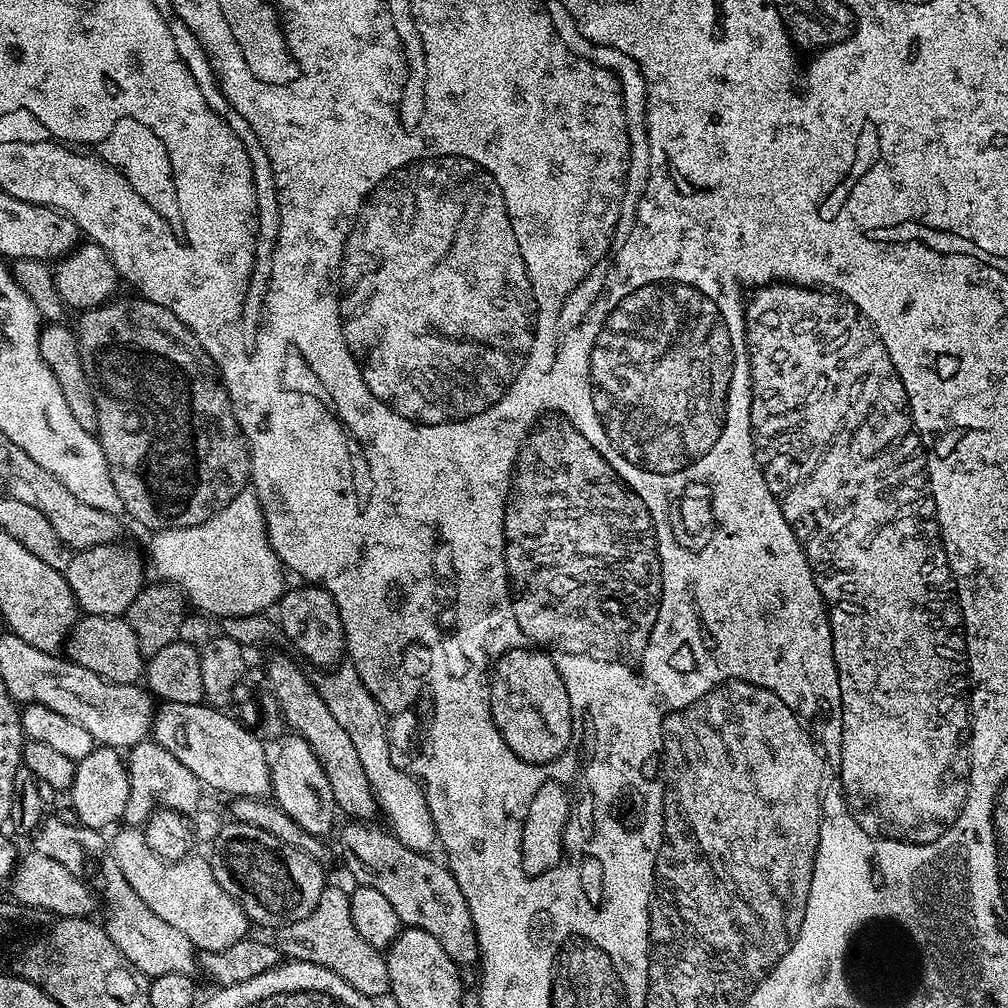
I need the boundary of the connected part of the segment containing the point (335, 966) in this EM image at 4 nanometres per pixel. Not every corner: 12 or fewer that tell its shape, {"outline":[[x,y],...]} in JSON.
{"outline":[[350,895],[279,929],[289,961],[317,964],[358,994],[391,993],[385,953],[358,934]]}

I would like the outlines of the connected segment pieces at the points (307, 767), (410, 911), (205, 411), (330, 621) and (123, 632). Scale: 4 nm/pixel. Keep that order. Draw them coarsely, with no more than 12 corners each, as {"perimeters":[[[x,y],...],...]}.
{"perimeters":[[[301,736],[279,741],[271,799],[324,838],[338,817],[330,778]],[[376,822],[340,832],[357,885],[457,966],[480,947],[447,863]],[[166,306],[87,309],[80,357],[125,513],[198,526],[252,452]],[[289,587],[279,631],[310,663],[339,665],[346,645],[326,589]],[[81,615],[66,656],[115,684],[146,672],[124,616]]]}

